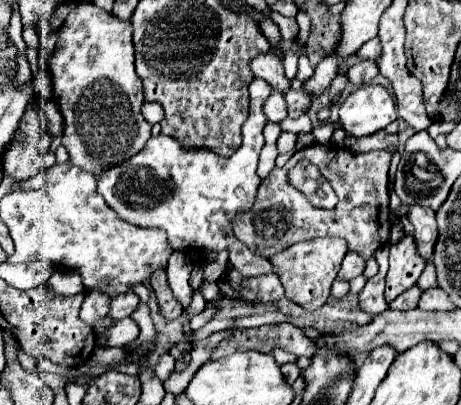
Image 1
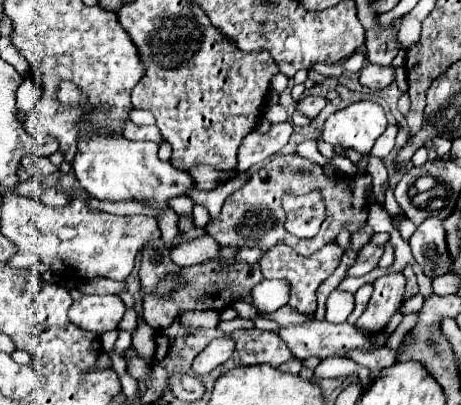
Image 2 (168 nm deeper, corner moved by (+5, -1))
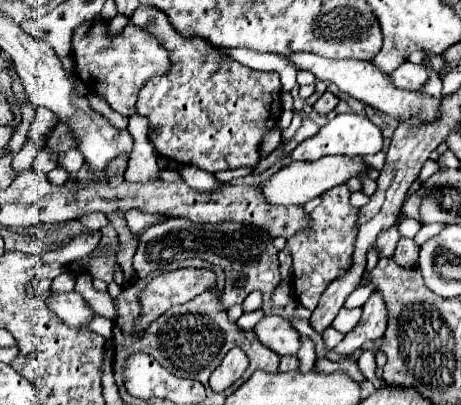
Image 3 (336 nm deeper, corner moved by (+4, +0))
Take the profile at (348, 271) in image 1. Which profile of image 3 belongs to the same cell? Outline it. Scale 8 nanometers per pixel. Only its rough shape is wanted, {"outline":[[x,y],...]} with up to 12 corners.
{"outline":[[396,226],[376,240],[378,258],[392,258],[400,234]]}

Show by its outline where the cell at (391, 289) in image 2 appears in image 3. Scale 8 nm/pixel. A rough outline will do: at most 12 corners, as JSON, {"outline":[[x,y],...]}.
{"outline":[[372,292],[356,328],[334,348],[352,354],[386,332],[388,308]]}

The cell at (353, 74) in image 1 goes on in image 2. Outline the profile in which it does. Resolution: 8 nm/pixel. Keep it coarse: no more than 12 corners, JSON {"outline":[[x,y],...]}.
{"outline":[[367,63],[361,85],[385,89],[395,81],[395,67]]}

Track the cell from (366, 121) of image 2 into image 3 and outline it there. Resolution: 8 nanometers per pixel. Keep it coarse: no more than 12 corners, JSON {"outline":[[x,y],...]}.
{"outline":[[338,114],[292,158],[376,154],[382,130],[366,116]]}

